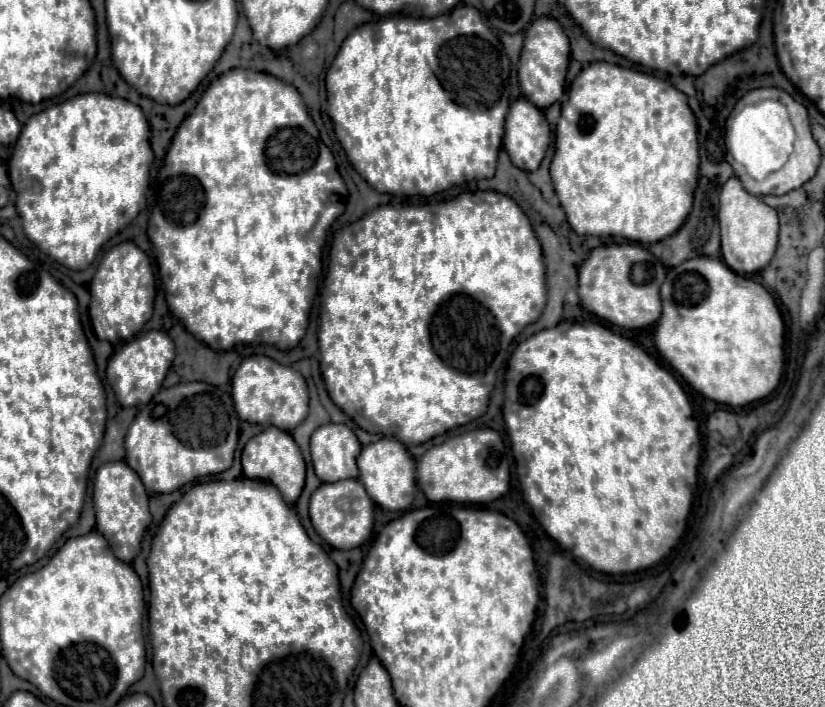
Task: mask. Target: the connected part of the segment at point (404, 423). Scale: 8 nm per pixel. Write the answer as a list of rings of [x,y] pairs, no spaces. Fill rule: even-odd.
[[[494,190],[464,192],[458,198],[440,204],[402,208],[394,208],[392,204],[378,206],[358,222],[336,232],[330,248],[330,264],[320,298],[320,370],[332,402],[338,408],[342,408],[350,418],[356,418],[358,414],[358,426],[370,434],[390,436],[400,440],[402,444],[422,444],[456,426],[464,426],[486,412],[490,392],[494,390],[496,372],[502,366],[514,336],[520,334],[528,324],[536,322],[546,306],[546,270],[542,260],[542,248],[530,226],[530,220],[512,198]]]

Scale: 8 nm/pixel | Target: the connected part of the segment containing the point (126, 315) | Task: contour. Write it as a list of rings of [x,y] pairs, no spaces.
[[[122,242],[114,246],[102,258],[90,282],[90,320],[96,336],[110,344],[134,337],[152,316],[154,292],[154,274],[148,256],[134,242]]]

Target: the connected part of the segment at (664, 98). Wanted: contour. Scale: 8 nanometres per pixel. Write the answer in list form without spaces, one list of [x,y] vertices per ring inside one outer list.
[[[592,62],[588,64],[572,82],[568,92],[568,104],[562,106],[562,116],[556,126],[556,152],[550,164],[550,176],[558,194],[558,200],[566,212],[568,224],[576,234],[586,236],[620,236],[638,244],[652,244],[672,236],[688,218],[694,200],[694,188],[698,182],[698,128],[696,118],[688,106],[688,98],[684,92],[676,90],[670,82],[664,82],[656,76],[622,68],[608,62]]]

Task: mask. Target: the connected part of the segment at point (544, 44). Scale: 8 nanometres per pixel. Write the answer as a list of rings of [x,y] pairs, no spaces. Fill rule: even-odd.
[[[538,18],[526,30],[524,48],[520,54],[520,68],[518,68],[518,82],[522,94],[532,100],[538,108],[548,108],[558,102],[564,94],[564,80],[570,62],[570,42],[564,34],[562,26],[552,18]]]

